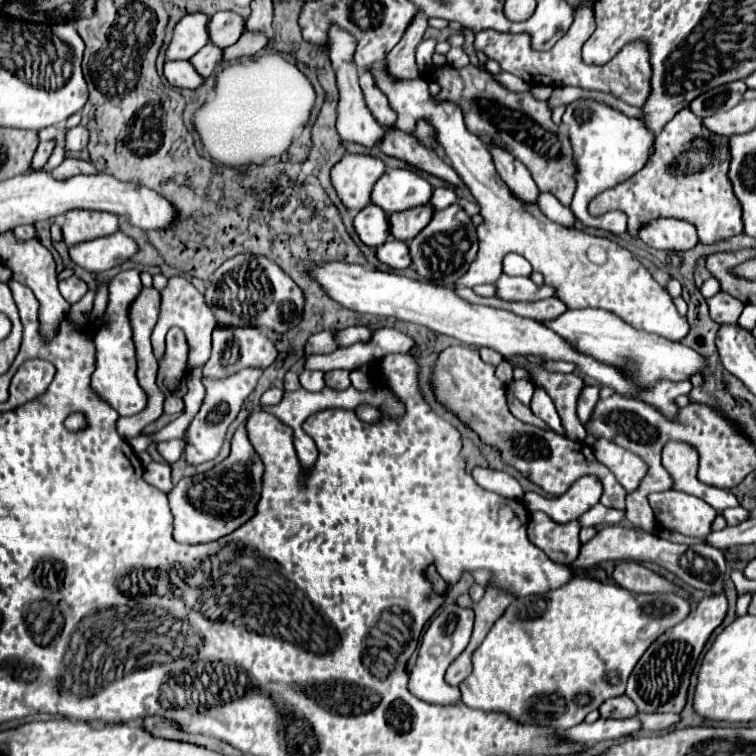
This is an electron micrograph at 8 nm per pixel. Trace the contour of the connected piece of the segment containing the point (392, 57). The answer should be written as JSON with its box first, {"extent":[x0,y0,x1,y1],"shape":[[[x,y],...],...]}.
{"extent":[385,14,427,80],"shape":[[[417,14],[413,26],[405,32],[405,38],[387,54],[385,72],[395,80],[413,80],[419,78],[419,70],[415,64],[415,48],[423,40],[423,32],[427,30],[427,20],[423,14]]]}

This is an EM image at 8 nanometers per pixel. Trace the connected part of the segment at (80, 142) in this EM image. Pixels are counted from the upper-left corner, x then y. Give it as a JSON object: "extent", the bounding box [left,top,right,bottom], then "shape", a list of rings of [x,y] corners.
{"extent":[67,126,89,152],"shape":[[[75,126],[67,130],[67,150],[79,152],[87,146],[87,142],[89,142],[89,130],[85,126]]]}

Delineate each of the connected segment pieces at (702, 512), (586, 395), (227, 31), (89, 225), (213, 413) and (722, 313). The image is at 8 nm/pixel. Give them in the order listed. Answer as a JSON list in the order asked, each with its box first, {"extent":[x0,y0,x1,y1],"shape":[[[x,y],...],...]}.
[{"extent":[647,492,717,538],"shape":[[[659,492],[649,494],[647,498],[655,512],[657,528],[677,530],[693,538],[705,538],[711,534],[717,510],[701,498],[685,492]]]},{"extent":[579,386,601,426],"shape":[[[587,386],[585,390],[583,390],[583,394],[581,394],[581,402],[579,402],[579,420],[587,426],[587,422],[591,420],[591,414],[593,414],[593,410],[595,410],[595,406],[597,406],[597,402],[599,402],[599,392],[601,392],[601,388],[597,388],[597,386]]]},{"extent":[209,12,247,48],"shape":[[[217,12],[215,16],[211,16],[211,22],[209,22],[211,42],[221,48],[233,46],[245,30],[247,30],[245,18],[239,16],[237,12]]]},{"extent":[63,210,117,246],"shape":[[[69,210],[63,222],[63,240],[67,246],[109,236],[117,232],[117,216],[95,210]]]},{"extent":[185,368,261,464],"shape":[[[245,368],[227,378],[205,378],[203,376],[203,386],[205,386],[207,394],[201,404],[201,410],[191,420],[191,424],[187,428],[187,436],[185,436],[185,440],[187,440],[185,460],[189,464],[203,464],[207,460],[213,460],[219,454],[229,424],[237,418],[237,414],[243,406],[243,400],[253,392],[259,376],[261,376],[261,370],[257,370],[257,368]]]},{"extent":[707,292,745,324],"shape":[[[717,292],[713,298],[707,300],[707,304],[709,304],[711,318],[717,324],[737,324],[737,318],[745,306],[741,300],[733,298],[727,292]]]}]

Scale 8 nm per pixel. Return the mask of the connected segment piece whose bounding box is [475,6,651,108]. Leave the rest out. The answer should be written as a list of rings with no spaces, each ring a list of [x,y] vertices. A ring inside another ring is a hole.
[[[589,6],[589,10],[575,10],[575,22],[573,26],[569,28],[569,32],[549,50],[549,52],[535,52],[531,50],[529,46],[529,36],[527,34],[497,34],[493,30],[485,30],[481,34],[475,36],[475,46],[477,50],[485,52],[487,58],[493,58],[495,62],[499,62],[501,70],[507,70],[515,76],[519,76],[521,80],[525,80],[529,86],[579,86],[579,88],[587,88],[587,90],[601,90],[601,92],[607,92],[607,94],[615,94],[617,98],[621,98],[623,102],[631,104],[631,106],[637,106],[637,108],[643,108],[643,104],[647,102],[649,94],[651,94],[651,64],[649,64],[649,48],[635,40],[631,42],[629,46],[625,46],[621,50],[621,68],[619,66],[613,66],[617,70],[611,70],[611,66],[589,66],[581,60],[581,48],[583,44],[587,42],[589,36],[595,31],[595,17],[593,6]]]

